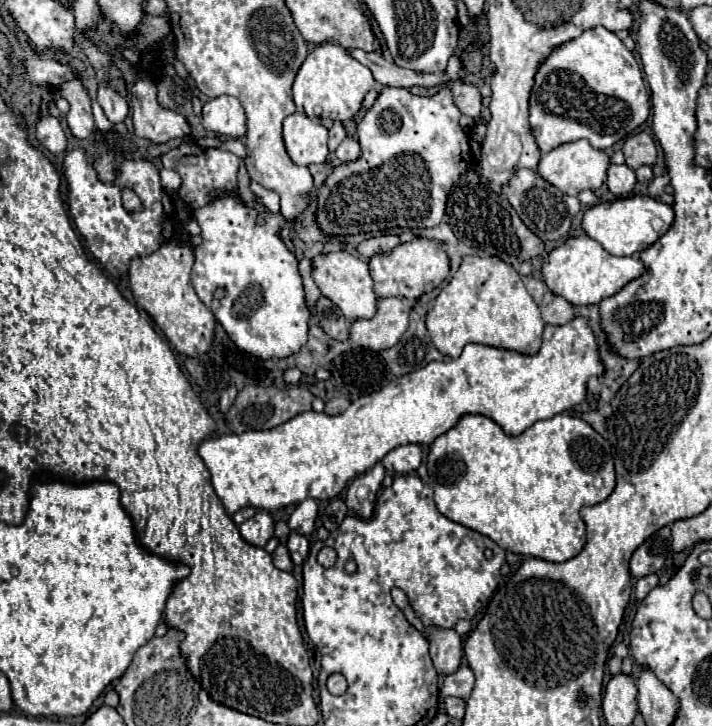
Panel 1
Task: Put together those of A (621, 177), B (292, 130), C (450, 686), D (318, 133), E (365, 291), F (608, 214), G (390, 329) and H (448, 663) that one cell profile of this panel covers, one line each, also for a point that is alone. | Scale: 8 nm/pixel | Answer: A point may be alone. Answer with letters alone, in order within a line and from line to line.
A
B D
C
E
F
G
H

